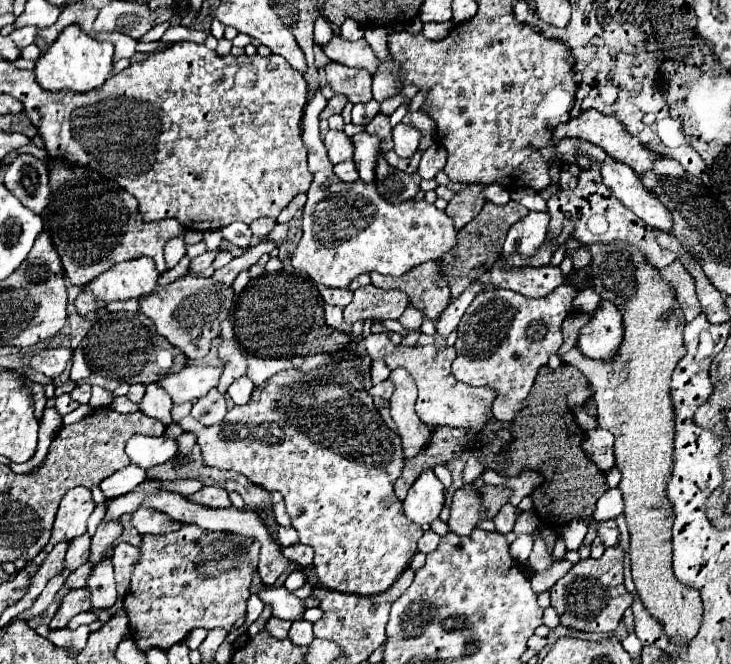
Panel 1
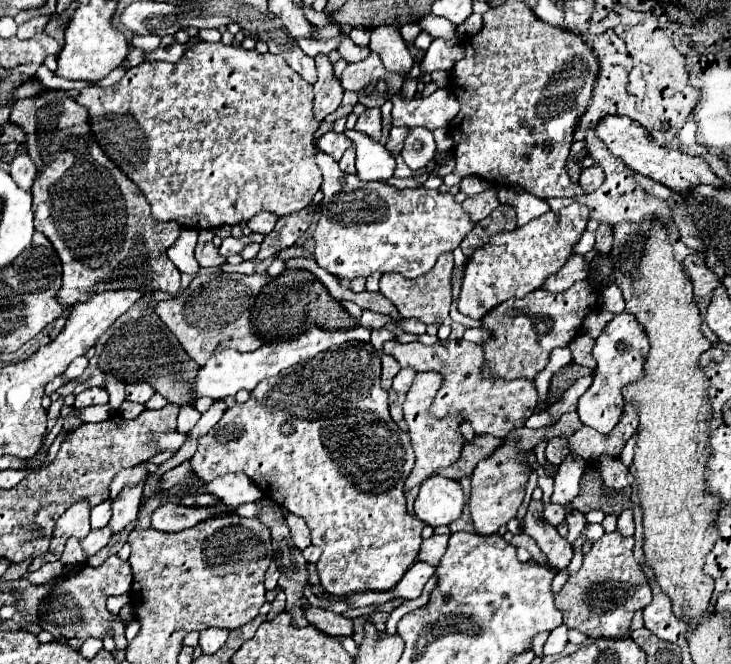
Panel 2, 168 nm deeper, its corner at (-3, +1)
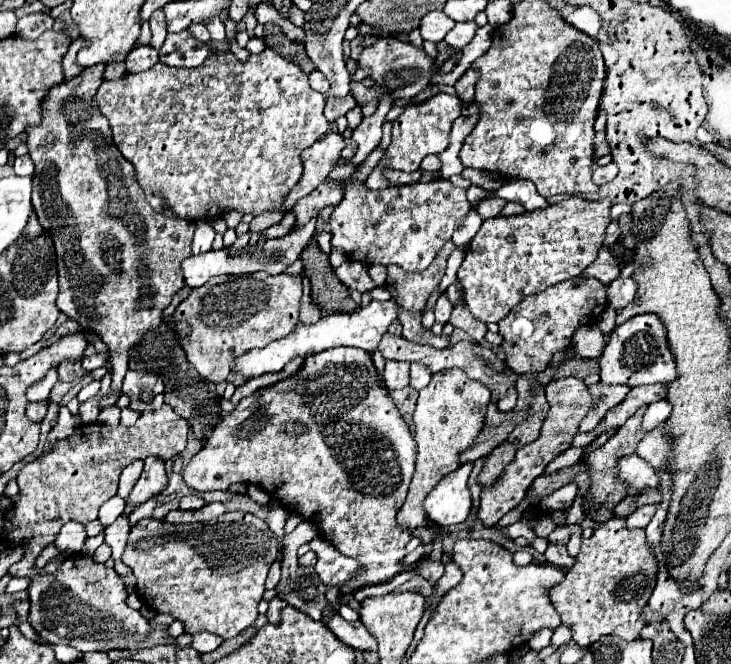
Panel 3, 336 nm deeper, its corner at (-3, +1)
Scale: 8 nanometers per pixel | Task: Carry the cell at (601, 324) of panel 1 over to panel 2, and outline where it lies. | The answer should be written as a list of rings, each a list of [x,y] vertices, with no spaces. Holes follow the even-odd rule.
[[[622,311],[618,313],[600,333],[600,337],[594,343],[592,357],[596,359],[598,367],[594,371],[594,381],[586,389],[586,393],[578,401],[578,415],[580,421],[588,427],[594,427],[600,433],[610,433],[614,425],[618,423],[622,411],[624,411],[624,401],[620,389],[638,377],[642,377],[642,365],[646,359],[646,333],[642,333],[642,327],[638,325],[636,317]]]

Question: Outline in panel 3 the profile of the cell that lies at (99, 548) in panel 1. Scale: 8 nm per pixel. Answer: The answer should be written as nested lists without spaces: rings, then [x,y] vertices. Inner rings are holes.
[[[150,455],[144,459],[144,471],[142,471],[138,483],[134,485],[126,503],[140,505],[140,503],[160,495],[166,487],[168,487],[168,475],[164,469],[164,459]]]

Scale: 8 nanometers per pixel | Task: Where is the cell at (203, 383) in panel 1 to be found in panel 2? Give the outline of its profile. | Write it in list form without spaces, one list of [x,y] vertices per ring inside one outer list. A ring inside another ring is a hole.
[[[312,327],[312,329],[308,329],[308,333],[302,333],[294,341],[280,341],[280,343],[262,345],[260,349],[256,349],[252,353],[240,353],[240,351],[224,349],[222,353],[214,355],[204,367],[198,369],[198,375],[194,379],[192,397],[196,397],[196,399],[200,399],[200,397],[224,399],[228,395],[236,395],[240,389],[252,391],[262,379],[274,377],[280,371],[288,369],[290,365],[296,365],[304,359],[310,359],[310,357],[318,355],[320,351],[326,351],[334,345],[342,345],[344,341],[370,341],[370,329],[356,327],[356,329],[350,329],[350,331],[324,331],[324,329]]]

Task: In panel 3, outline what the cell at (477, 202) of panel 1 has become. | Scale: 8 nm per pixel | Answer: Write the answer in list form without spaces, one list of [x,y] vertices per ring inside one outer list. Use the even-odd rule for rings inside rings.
[[[492,197],[492,199],[484,199],[478,207],[476,207],[476,211],[482,215],[482,219],[490,219],[490,217],[498,217],[500,215],[500,211],[504,209],[504,205],[506,205],[508,201],[502,201],[500,197]]]

